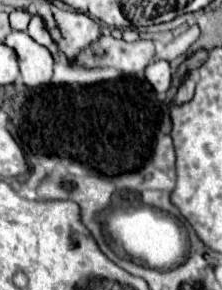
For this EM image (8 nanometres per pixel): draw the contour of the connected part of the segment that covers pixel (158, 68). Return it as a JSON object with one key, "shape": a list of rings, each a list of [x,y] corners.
{"shape":[[[155,61],[155,63],[151,63],[147,67],[145,77],[153,85],[159,101],[165,101],[165,93],[171,87],[171,75],[173,75],[173,69],[171,69],[171,65],[167,61]]]}

